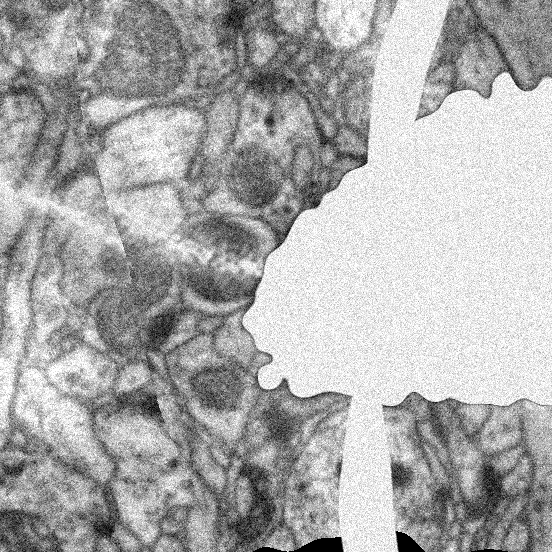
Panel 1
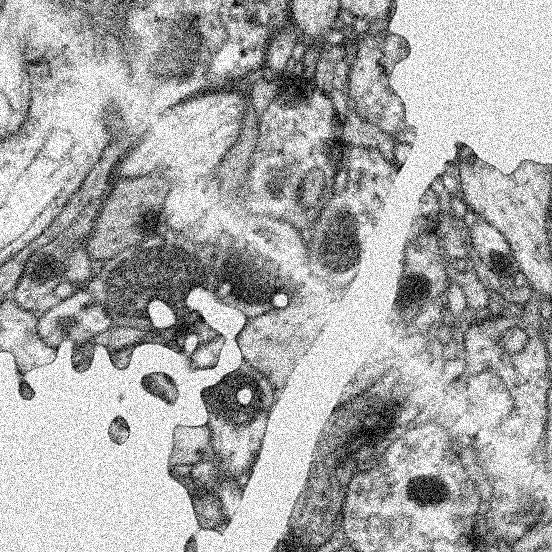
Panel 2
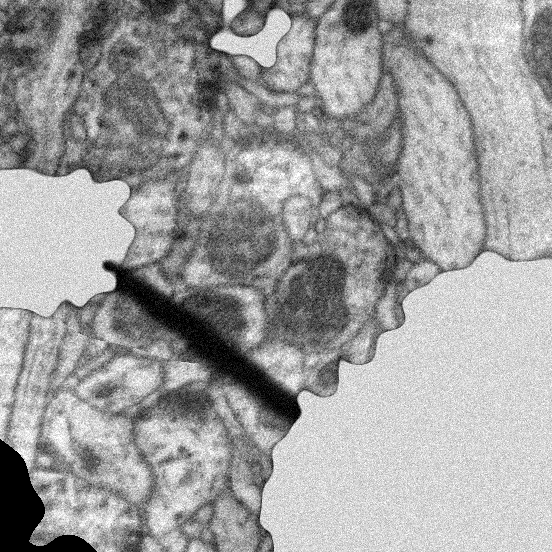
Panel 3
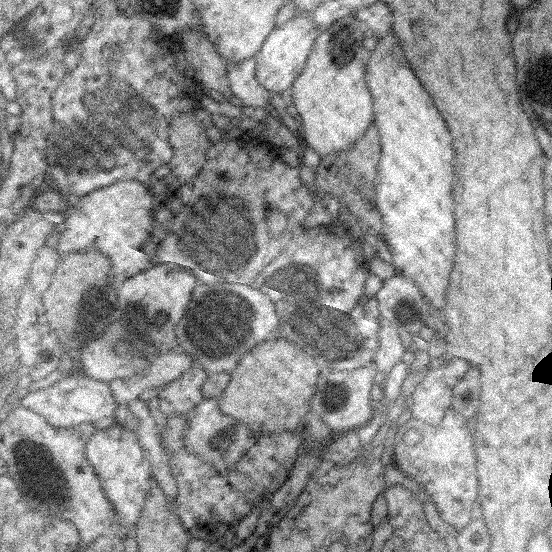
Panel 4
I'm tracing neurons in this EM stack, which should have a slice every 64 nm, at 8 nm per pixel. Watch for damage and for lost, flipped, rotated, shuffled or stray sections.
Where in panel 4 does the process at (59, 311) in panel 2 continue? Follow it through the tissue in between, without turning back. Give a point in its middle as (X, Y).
(77, 400)

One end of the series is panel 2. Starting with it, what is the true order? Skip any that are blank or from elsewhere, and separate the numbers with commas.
2, 1, 3, 4

